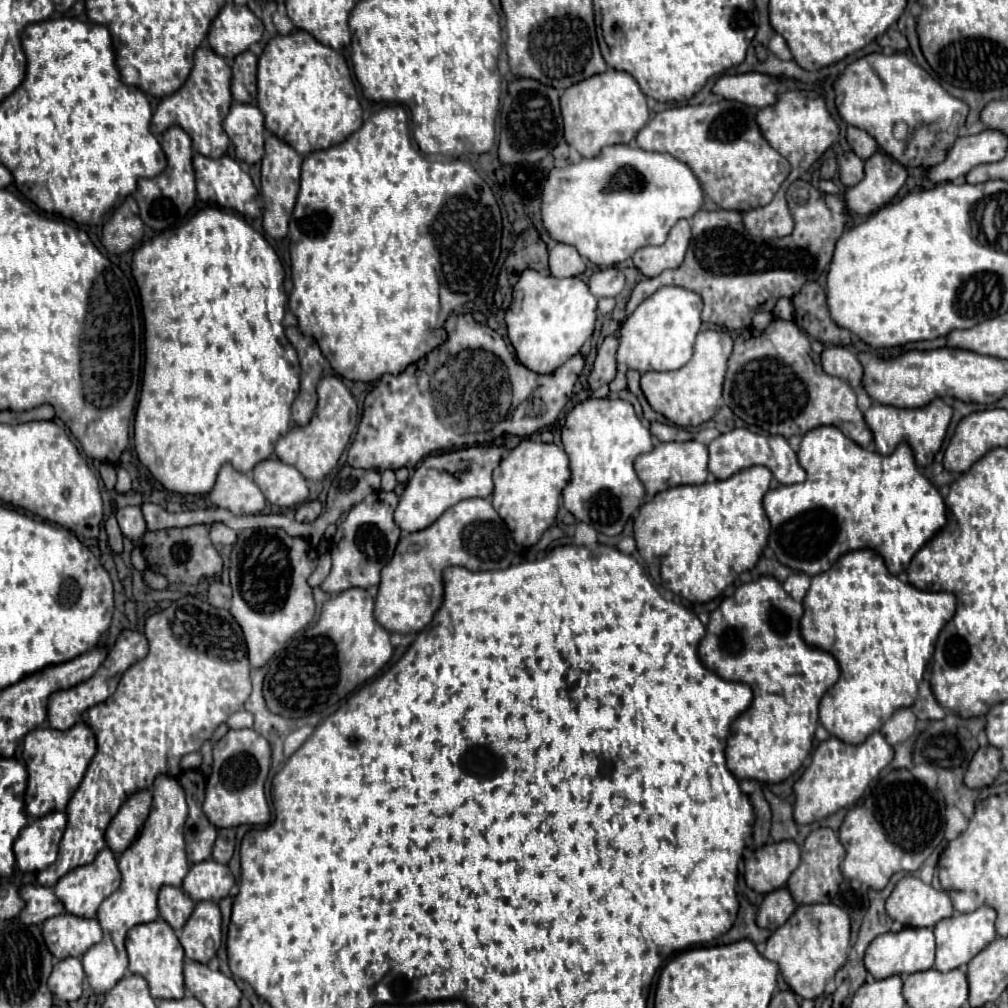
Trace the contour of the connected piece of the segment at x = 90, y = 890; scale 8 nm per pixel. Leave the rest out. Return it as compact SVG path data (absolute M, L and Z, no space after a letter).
M103 849L95 857L93 863L89 863L85 867L77 867L77 869L69 871L67 875L63 875L57 881L55 891L57 891L57 897L61 899L61 903L65 905L65 909L71 915L93 919L97 915L97 909L103 903L103 899L107 899L111 893L115 893L117 887L119 887L119 883L121 883L121 873L117 869L117 859L115 859L115 855L109 849Z

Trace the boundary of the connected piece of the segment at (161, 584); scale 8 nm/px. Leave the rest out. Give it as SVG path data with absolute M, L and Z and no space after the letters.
M145 569L145 571L143 571L143 577L145 577L147 585L153 587L153 589L167 589L167 587L169 587L167 577L165 577L165 575L159 575L159 573L153 573L151 569Z

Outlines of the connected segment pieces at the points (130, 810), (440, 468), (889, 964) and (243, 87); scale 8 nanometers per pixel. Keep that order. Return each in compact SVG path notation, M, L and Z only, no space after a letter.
M139 791L121 805L119 813L115 815L115 819L111 819L111 823L105 831L107 847L115 855L121 855L133 843L133 839L139 835L145 819L149 817L149 809L151 809L149 791Z
M471 445L463 449L455 449L441 455L429 455L423 459L413 471L395 511L395 523L407 531L427 529L433 521L437 521L449 507L463 499L471 497L491 497L493 493L493 469L501 463L505 445Z
M905 927L899 933L883 933L865 951L865 967L875 979L887 979L889 975L911 975L927 971L935 963L935 935L927 927Z
M245 51L237 55L233 63L233 81L231 91L233 97L241 103L255 103L257 101L257 55Z

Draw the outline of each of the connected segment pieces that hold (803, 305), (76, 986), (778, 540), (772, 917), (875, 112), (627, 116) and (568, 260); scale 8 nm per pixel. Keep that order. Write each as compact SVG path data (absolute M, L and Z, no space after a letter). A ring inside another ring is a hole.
M807 283L797 295L797 299L793 299L793 305L795 323L823 345L851 343L851 333L833 321L827 307L825 291L819 287L819 283Z
M67 957L59 961L49 975L49 989L61 1001L77 1001L83 993L83 963L75 957Z
M815 427L803 435L799 447L799 463L807 471L807 481L799 485L781 485L779 489L767 491L763 499L763 507L771 521L769 547L775 557L801 573L817 575L827 571L841 555L855 549L873 549L883 559L887 569L893 575L903 573L913 555L947 523L947 509L939 489L917 469L913 451L907 443L897 445L895 453L879 455L875 451L867 451L845 437L837 427Z
M781 887L765 895L757 911L757 925L769 931L777 931L777 927L781 927L789 919L789 915L793 915L793 911L795 911L795 901L789 889Z
M875 52L847 65L835 83L835 95L843 121L869 131L879 147L905 167L931 169L945 161L957 139L957 131L965 125L969 113L965 101L949 95L923 67L913 63L903 52L892 55ZM899 121L907 125L905 139L895 139L893 135Z
M607 69L601 75L593 75L593 79L569 87L561 97L561 115L567 143L583 157L597 157L603 147L631 143L647 123L649 107L639 83L629 73Z
M557 243L549 251L549 269L553 277L577 277L587 269L587 265L573 245Z

